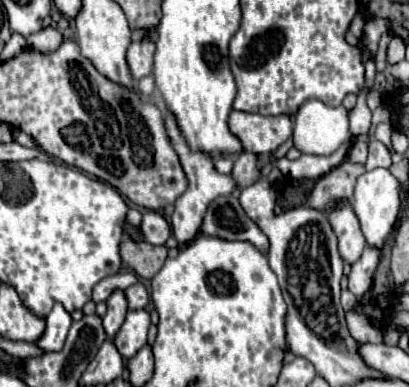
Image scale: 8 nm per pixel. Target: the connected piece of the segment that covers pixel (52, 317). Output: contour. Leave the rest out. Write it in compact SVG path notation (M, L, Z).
M54 304L54 308L50 310L50 314L46 316L46 330L36 340L36 346L40 346L46 352L60 350L64 346L64 340L66 340L70 322L72 322L72 318L64 310L64 306L62 304Z

